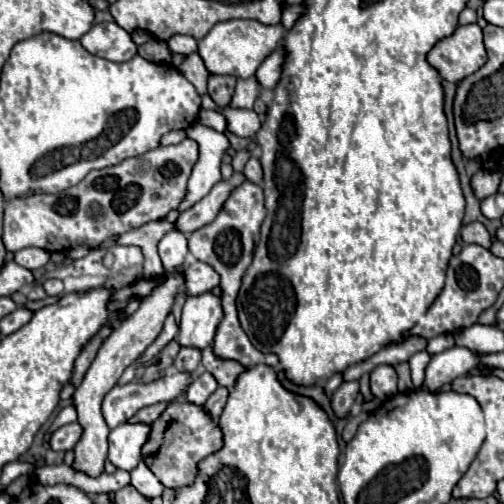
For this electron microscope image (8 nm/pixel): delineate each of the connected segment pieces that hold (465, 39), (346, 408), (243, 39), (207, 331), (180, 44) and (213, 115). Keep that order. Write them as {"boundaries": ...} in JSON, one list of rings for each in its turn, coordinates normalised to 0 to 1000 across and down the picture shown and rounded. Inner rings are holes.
{"boundaries":[[[[948,48],[909,52],[893,75],[873,79],[849,107],[849,123],[889,163],[913,163],[964,127],[956,60]]],[[[679,758],[679,766],[659,782],[659,810],[667,825],[694,825],[694,810],[710,790],[710,758]]],[[[508,40],[433,44],[393,83],[393,107],[401,111],[417,147],[456,147],[468,155],[492,155],[492,151],[504,151],[512,131],[532,115],[532,107],[544,103],[544,95],[552,91],[552,83],[563,71],[563,62],[560,44],[544,48],[544,52],[528,52]]],[[[421,579],[373,587],[361,611],[357,687],[385,687],[397,694],[417,687],[421,671],[429,667],[437,631],[444,631],[437,587]]],[[[345,67],[337,79],[329,79],[333,95],[341,107],[381,107],[389,99],[389,79],[381,71],[361,71],[361,67]]],[[[397,218],[393,226],[393,242],[405,246],[405,250],[417,250],[433,262],[444,262],[448,258],[448,238],[437,222],[425,222],[425,218]]]]}

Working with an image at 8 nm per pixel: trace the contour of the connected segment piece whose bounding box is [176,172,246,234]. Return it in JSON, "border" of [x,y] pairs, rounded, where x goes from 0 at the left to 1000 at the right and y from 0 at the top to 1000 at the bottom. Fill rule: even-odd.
{"border":[[[464,341],[456,357],[437,357],[433,365],[425,365],[425,373],[417,377],[417,385],[409,385],[409,389],[405,389],[397,401],[389,401],[377,417],[369,417],[369,421],[361,421],[361,425],[353,429],[349,452],[353,452],[357,460],[365,460],[365,464],[377,464],[377,460],[385,460],[385,456],[417,444],[417,440],[429,433],[429,425],[437,421],[437,413],[444,409],[452,385],[456,385],[468,369],[476,369],[484,357],[488,357],[488,353],[484,353],[480,341]]]}

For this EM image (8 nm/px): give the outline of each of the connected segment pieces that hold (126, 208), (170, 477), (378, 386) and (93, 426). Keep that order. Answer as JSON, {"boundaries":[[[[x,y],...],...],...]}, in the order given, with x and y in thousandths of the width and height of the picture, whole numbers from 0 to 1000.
{"boundaries":[[[[365,274],[345,290],[313,290],[282,310],[254,313],[242,325],[214,329],[202,337],[183,337],[155,365],[135,373],[123,385],[63,385],[52,393],[24,393],[8,405],[8,460],[4,480],[16,500],[36,500],[56,488],[71,488],[95,500],[131,500],[159,484],[194,488],[218,468],[238,468],[262,452],[274,452],[290,440],[325,433],[337,417],[353,413],[357,397],[369,385],[369,357],[381,341],[381,329],[393,317],[393,286],[377,274]]],[[[365,794],[341,798],[329,817],[302,837],[298,873],[286,885],[286,917],[313,944],[329,968],[361,968],[377,960],[389,944],[389,921],[413,901],[440,885],[440,857],[425,833],[401,813],[401,806],[373,802]]],[[[754,722],[734,738],[734,770],[746,790],[774,790],[786,782],[786,734],[770,722]]],[[[365,540],[325,548],[325,556],[302,575],[302,583],[282,595],[278,611],[258,631],[250,631],[198,687],[198,694],[194,694],[183,726],[175,730],[163,762],[147,778],[147,806],[155,813],[155,837],[167,849],[163,869],[155,873],[155,881],[147,889],[147,901],[151,901],[147,929],[163,933],[179,944],[202,940],[206,913],[210,913],[210,901],[214,901],[214,865],[218,859],[216,847],[210,845],[210,837],[202,829],[202,817],[198,817],[202,790],[210,786],[214,774],[222,774],[222,766],[234,758],[242,738],[313,671],[313,663],[321,659],[325,635],[341,615],[353,571],[365,571]]]]}

